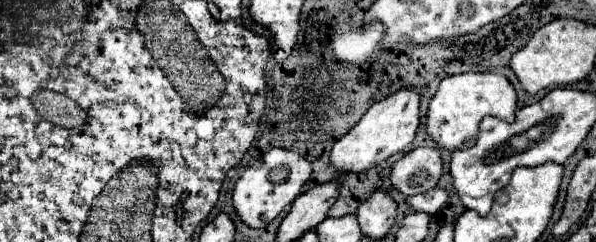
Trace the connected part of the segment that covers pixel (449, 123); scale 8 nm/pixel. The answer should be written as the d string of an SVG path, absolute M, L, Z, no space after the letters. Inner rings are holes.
M460 73L440 81L436 95L430 101L426 131L438 143L440 149L456 151L468 149L476 143L478 125L486 117L498 117L506 121L516 119L516 91L512 83L500 73Z

